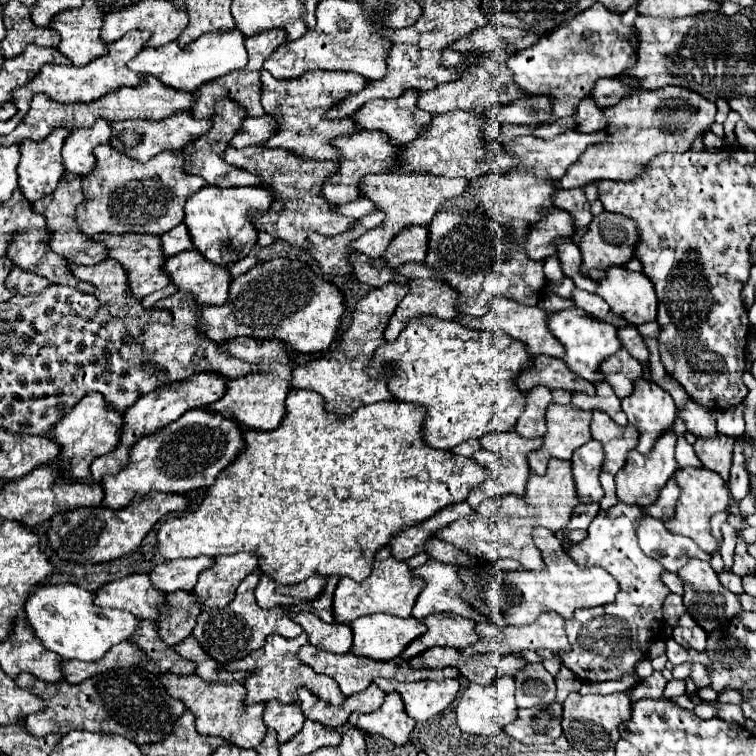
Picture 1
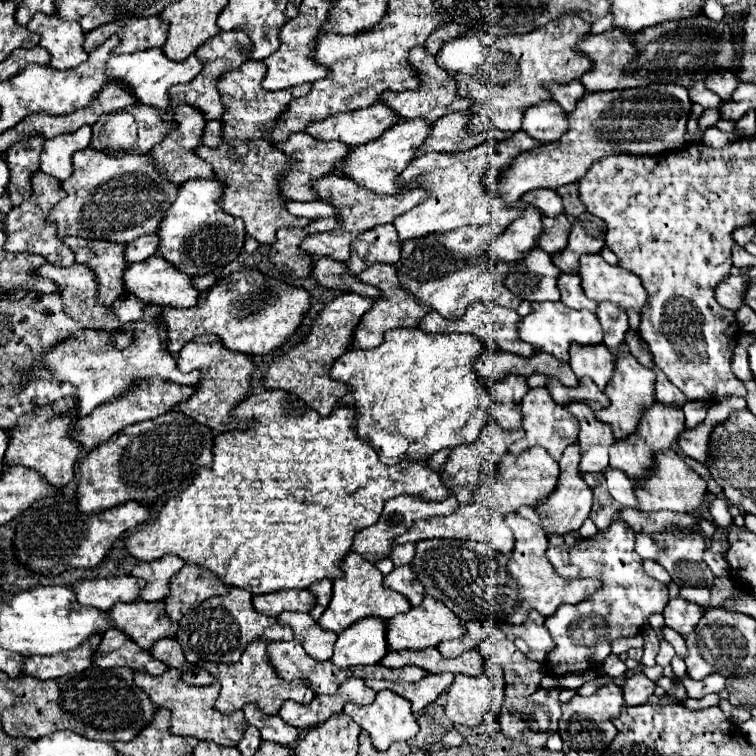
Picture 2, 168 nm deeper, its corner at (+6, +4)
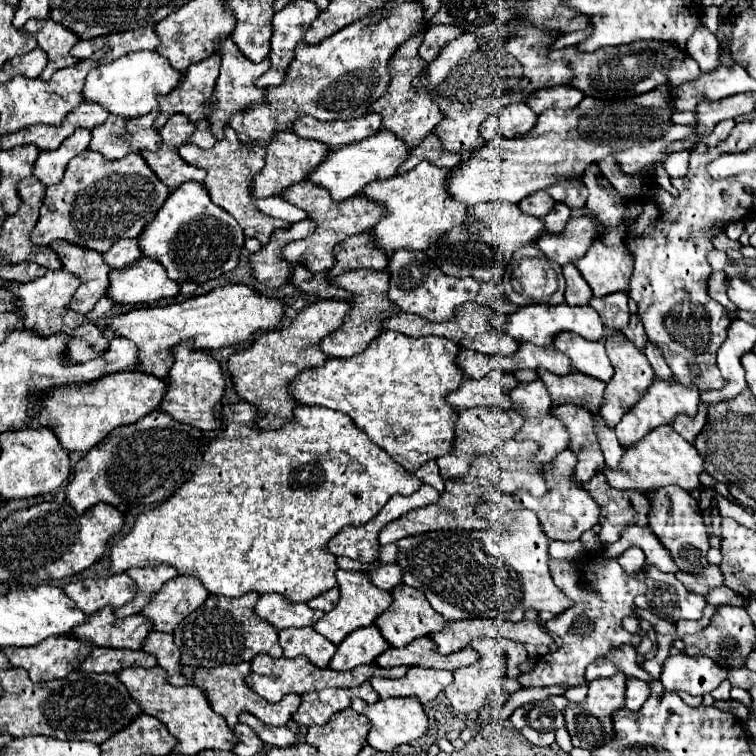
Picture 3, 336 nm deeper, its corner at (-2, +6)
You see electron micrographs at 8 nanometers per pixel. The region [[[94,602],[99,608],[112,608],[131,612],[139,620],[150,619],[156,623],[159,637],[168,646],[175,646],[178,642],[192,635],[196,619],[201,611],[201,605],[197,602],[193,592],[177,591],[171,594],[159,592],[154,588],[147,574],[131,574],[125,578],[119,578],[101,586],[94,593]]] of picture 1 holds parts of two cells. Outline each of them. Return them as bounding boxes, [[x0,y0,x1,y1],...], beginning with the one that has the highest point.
[[94,574,165,620],[153,592,201,647]]

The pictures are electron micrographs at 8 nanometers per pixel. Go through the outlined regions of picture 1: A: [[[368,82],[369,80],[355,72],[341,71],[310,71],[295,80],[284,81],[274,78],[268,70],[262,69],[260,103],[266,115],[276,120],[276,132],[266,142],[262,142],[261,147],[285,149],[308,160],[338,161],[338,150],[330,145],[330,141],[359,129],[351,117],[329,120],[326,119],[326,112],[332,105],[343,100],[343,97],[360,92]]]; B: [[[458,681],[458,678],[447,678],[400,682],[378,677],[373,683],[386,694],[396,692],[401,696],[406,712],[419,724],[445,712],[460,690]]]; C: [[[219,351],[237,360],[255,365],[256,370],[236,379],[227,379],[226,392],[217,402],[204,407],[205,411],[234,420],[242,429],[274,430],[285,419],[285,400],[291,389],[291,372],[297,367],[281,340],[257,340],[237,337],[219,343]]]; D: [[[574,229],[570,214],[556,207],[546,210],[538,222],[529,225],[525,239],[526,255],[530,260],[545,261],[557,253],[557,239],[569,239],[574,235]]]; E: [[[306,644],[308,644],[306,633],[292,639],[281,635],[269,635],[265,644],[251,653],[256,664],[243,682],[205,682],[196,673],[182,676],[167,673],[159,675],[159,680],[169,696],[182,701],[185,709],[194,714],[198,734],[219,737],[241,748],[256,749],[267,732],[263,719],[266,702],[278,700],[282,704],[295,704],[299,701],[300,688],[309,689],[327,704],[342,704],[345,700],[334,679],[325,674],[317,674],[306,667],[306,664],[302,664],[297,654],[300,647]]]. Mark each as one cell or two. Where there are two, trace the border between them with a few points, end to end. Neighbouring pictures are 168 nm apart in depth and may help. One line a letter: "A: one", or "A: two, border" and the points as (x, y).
A: one
B: one
C: one
D: one
E: two, border (243, 682), (245, 687), (244, 701), (247, 704), (264, 703)

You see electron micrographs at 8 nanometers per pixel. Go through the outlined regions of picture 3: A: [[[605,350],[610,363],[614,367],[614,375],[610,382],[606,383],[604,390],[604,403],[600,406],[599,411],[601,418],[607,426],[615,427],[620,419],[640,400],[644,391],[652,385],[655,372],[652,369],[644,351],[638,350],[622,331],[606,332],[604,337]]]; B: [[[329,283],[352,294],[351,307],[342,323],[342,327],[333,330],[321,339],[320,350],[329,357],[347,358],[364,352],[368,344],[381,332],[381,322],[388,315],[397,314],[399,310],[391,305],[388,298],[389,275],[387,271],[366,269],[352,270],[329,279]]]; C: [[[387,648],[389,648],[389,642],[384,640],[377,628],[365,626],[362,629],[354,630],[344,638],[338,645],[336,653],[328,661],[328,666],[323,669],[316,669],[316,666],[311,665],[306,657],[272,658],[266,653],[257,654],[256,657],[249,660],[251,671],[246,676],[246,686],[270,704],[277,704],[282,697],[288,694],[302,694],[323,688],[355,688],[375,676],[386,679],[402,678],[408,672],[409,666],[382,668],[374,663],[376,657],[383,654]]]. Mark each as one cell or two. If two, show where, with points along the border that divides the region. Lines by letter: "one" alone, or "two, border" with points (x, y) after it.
A: one
B: one
C: two, border (373, 663), (355, 665), (351, 669), (344, 671), (327, 668)

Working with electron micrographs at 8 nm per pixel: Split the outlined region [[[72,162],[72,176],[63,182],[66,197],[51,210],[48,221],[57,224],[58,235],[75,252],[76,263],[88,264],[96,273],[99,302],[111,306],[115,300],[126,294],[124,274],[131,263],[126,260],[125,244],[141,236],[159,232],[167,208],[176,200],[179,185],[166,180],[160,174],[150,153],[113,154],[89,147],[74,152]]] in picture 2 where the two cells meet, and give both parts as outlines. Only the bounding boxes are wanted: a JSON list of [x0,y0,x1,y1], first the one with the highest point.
[[48,147,179,243],[64,236,130,306]]

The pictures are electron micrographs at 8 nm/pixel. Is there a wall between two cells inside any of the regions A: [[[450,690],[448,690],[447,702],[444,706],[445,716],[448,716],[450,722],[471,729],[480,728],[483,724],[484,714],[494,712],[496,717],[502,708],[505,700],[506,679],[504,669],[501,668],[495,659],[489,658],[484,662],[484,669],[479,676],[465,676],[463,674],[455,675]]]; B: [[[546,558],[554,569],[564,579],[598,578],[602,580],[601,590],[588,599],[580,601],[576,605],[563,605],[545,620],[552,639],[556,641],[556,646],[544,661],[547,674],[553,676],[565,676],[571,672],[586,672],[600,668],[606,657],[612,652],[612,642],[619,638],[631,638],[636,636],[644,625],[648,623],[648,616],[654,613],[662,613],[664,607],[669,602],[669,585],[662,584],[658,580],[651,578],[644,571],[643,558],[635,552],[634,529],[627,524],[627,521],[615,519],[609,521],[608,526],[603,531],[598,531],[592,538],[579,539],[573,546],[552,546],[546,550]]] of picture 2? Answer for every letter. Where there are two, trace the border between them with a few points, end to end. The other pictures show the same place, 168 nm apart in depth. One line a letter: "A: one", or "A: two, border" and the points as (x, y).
A: one
B: one

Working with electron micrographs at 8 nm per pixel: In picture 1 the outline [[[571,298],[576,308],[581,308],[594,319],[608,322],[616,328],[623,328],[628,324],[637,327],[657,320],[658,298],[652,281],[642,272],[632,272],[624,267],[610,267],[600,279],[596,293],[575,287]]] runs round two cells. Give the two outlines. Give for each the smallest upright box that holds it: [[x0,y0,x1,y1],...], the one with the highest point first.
[[596,267,658,327],[571,287,629,328]]

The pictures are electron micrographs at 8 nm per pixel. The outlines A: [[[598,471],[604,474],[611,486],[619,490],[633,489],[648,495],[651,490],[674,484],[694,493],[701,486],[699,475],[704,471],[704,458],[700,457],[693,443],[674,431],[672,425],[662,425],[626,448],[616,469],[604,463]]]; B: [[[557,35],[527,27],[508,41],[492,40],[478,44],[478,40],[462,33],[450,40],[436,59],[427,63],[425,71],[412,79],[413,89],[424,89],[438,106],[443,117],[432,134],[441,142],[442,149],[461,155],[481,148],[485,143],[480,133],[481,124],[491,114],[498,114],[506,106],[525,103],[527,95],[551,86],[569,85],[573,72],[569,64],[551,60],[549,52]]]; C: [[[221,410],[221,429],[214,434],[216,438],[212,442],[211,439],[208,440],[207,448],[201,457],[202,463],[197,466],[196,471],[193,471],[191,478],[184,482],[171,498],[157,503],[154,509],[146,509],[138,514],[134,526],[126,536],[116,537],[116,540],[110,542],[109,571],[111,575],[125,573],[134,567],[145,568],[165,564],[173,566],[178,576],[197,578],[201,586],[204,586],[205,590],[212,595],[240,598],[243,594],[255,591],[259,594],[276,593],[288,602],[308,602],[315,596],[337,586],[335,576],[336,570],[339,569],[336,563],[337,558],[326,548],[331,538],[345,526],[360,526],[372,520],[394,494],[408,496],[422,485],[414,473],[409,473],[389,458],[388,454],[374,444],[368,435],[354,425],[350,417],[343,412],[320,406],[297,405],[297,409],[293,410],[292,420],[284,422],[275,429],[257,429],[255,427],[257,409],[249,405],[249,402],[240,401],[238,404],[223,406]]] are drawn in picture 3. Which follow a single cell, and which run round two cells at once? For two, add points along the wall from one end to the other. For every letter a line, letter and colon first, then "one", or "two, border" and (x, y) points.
A: one
B: one
C: one

